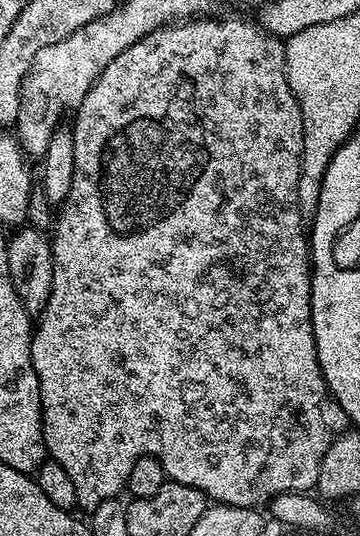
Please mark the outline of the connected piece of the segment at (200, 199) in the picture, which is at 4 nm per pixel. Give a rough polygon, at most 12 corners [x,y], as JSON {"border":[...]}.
{"border":[[151,31],[74,112],[32,332],[91,509],[330,442],[284,43]]}

